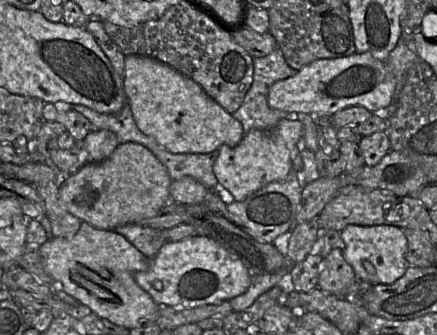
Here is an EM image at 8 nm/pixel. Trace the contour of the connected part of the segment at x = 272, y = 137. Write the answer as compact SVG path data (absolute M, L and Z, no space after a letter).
M283 118L271 131L247 132L236 147L221 145L213 165L218 187L227 190L235 201L243 201L264 186L285 180L292 171L292 151L303 143L303 137L300 121Z

